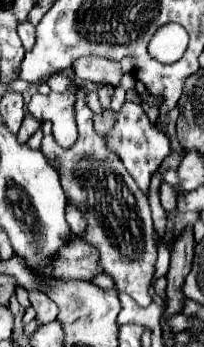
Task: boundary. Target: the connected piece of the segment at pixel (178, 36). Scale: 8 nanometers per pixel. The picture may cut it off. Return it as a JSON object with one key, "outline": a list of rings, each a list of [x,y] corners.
{"outline":[[[166,23],[154,33],[148,45],[148,53],[160,63],[174,63],[184,55],[186,47],[188,47],[188,33],[176,23]]]}

